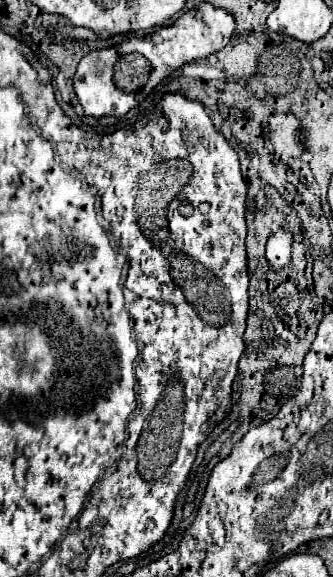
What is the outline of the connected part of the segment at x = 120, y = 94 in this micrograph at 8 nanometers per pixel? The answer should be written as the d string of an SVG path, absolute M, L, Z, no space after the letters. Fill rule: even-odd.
M103 48L103 50L89 52L87 56L81 58L77 72L73 76L73 82L75 82L75 94L77 94L87 116L95 116L95 118L99 118L99 116L123 116L131 108L137 106L137 100L133 94L127 94L113 84L113 64L115 64L117 56L119 56L117 48Z

